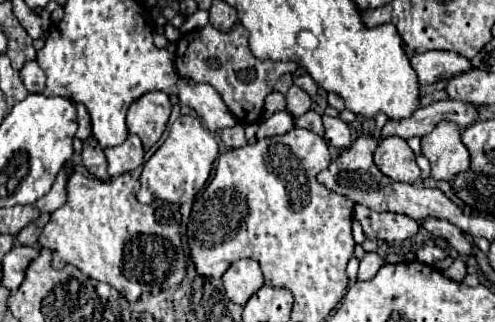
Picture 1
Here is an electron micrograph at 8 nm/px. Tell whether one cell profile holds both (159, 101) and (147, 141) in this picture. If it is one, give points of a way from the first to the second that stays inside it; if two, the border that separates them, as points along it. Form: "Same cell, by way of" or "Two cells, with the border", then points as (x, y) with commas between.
Same cell, by way of (146, 98), (145, 139)

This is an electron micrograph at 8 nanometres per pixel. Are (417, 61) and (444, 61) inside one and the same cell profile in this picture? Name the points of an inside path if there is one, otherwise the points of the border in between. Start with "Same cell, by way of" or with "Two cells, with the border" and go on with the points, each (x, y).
Same cell, by way of (430, 59)

